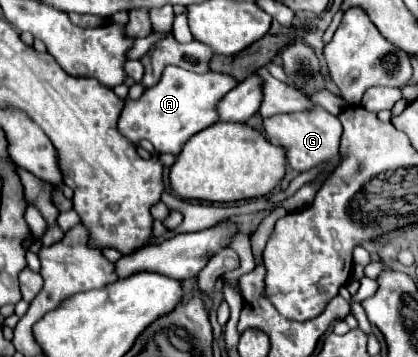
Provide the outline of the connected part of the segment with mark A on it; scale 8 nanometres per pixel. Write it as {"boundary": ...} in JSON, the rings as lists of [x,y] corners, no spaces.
{"boundary":[[[166,66],[156,86],[146,88],[138,100],[130,100],[130,98],[124,100],[124,108],[118,118],[118,132],[124,138],[128,138],[134,146],[138,146],[140,140],[150,140],[160,154],[164,152],[178,154],[182,144],[190,136],[212,126],[218,120],[216,104],[236,84],[238,82],[226,74],[218,74],[218,72],[194,74],[178,66]]]}

